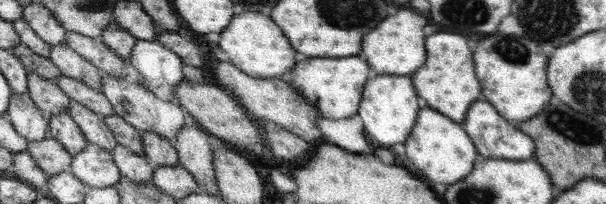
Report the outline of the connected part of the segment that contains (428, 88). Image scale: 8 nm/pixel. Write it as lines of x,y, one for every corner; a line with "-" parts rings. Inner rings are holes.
457,33
428,35
426,62
410,74
423,106
442,112
460,124
466,119
470,106
484,99
482,84
476,71
473,71
473,59
467,41
469,41
467,37

